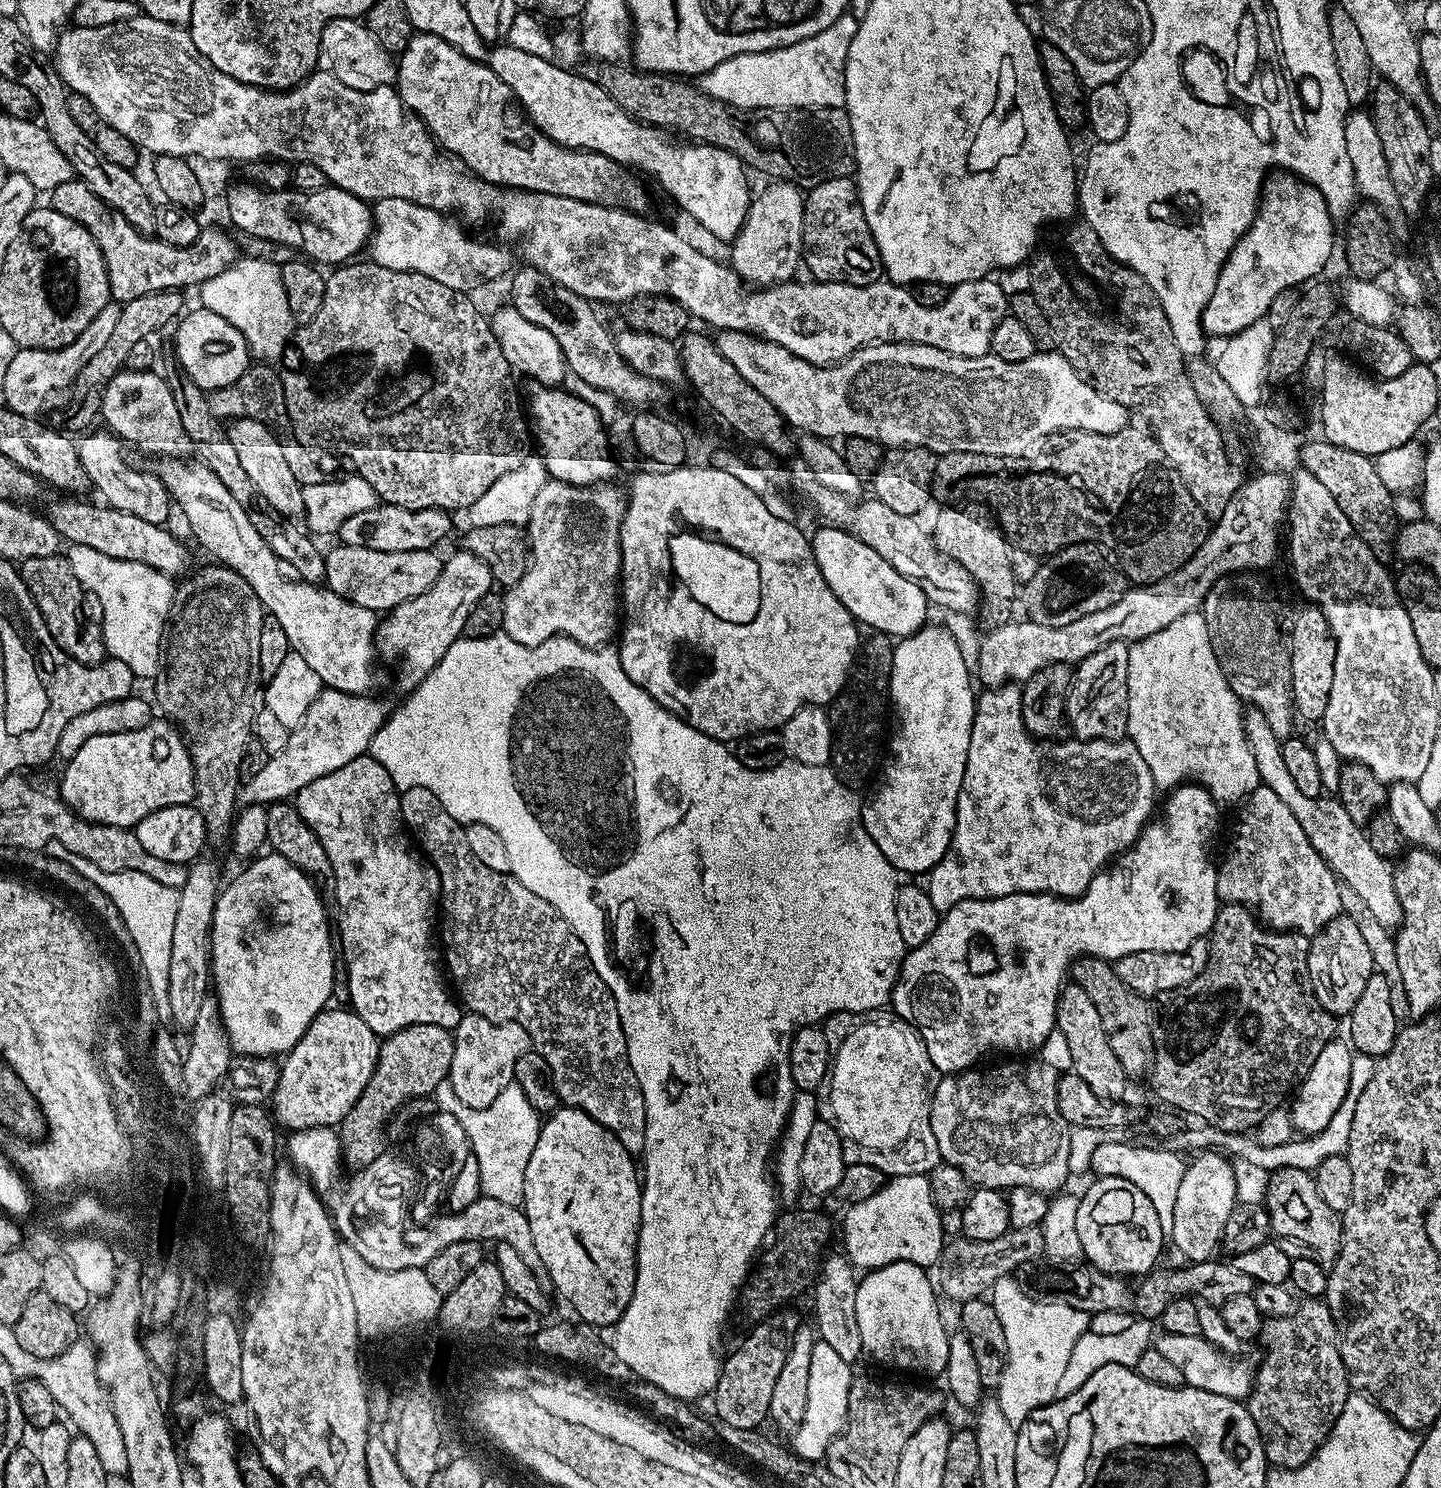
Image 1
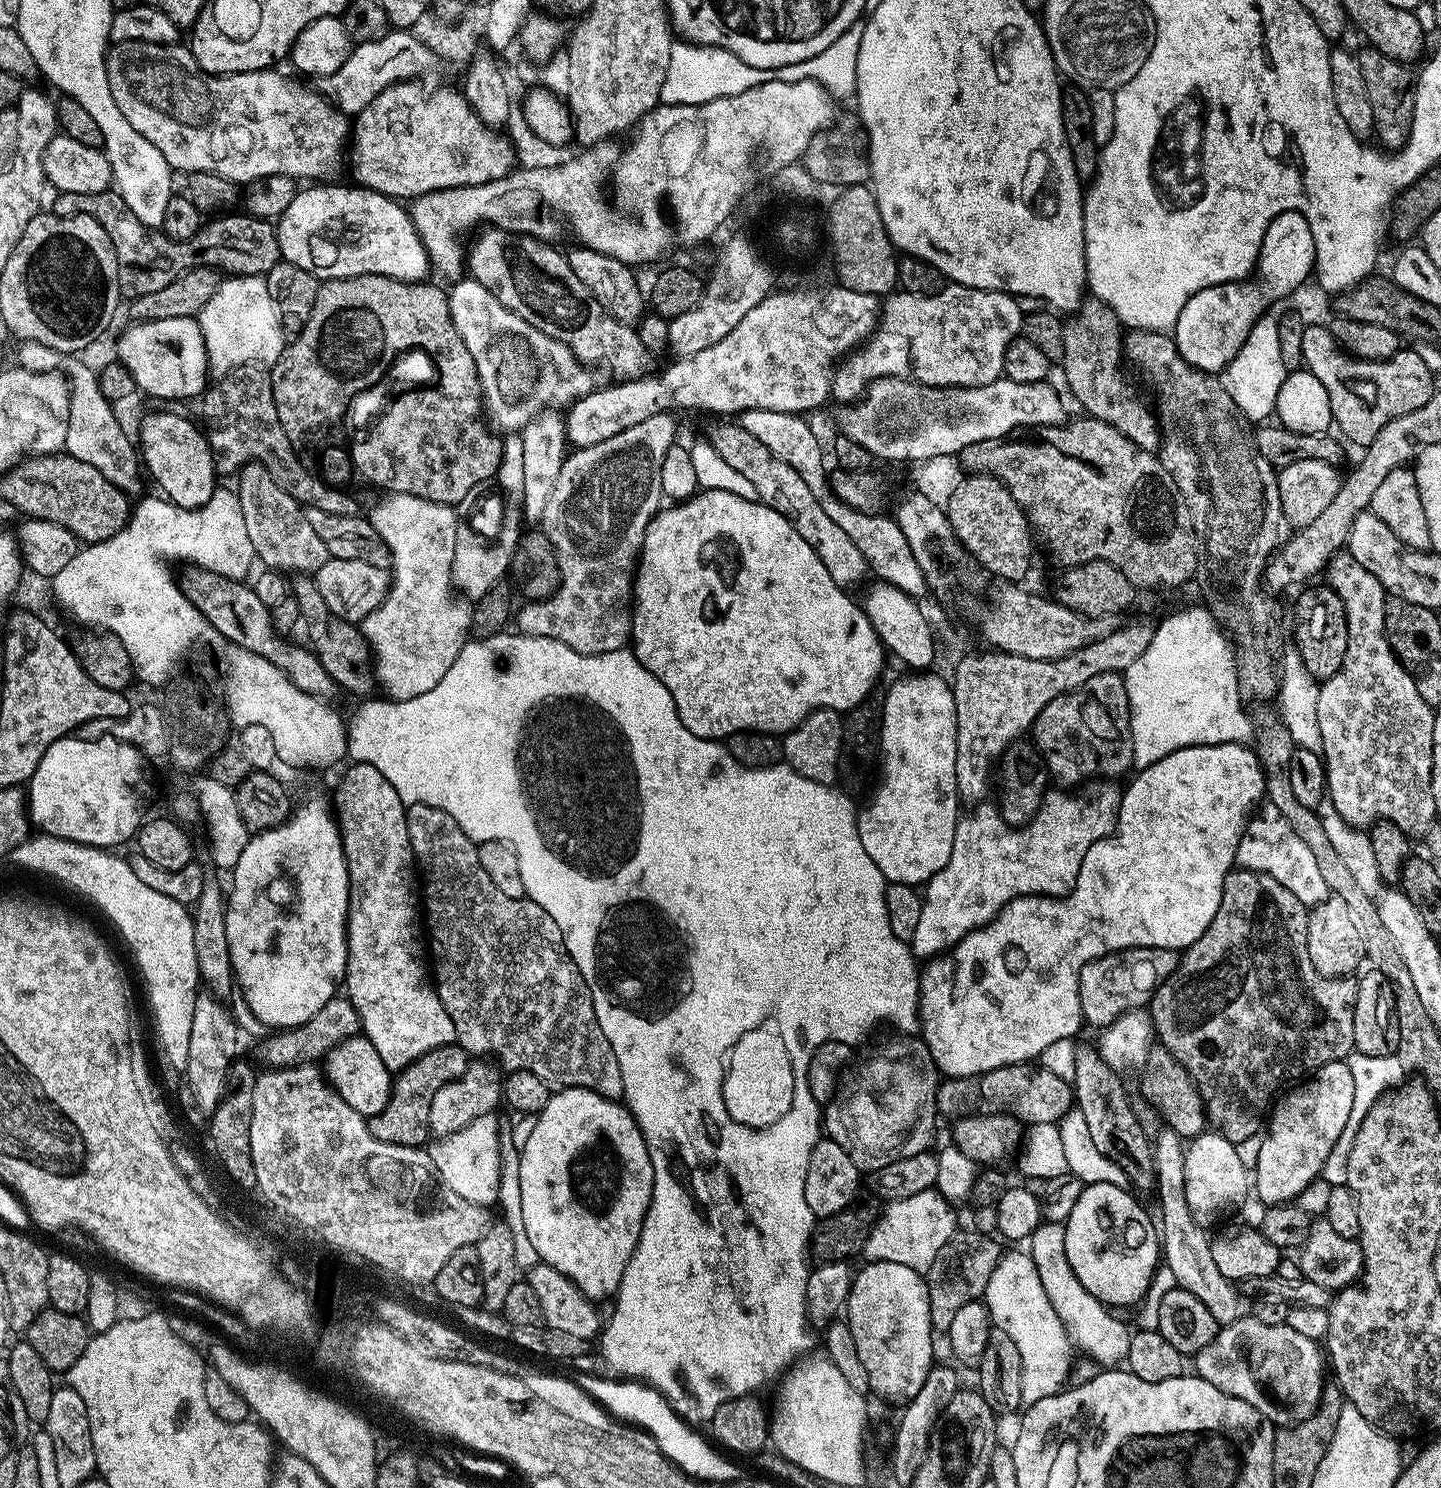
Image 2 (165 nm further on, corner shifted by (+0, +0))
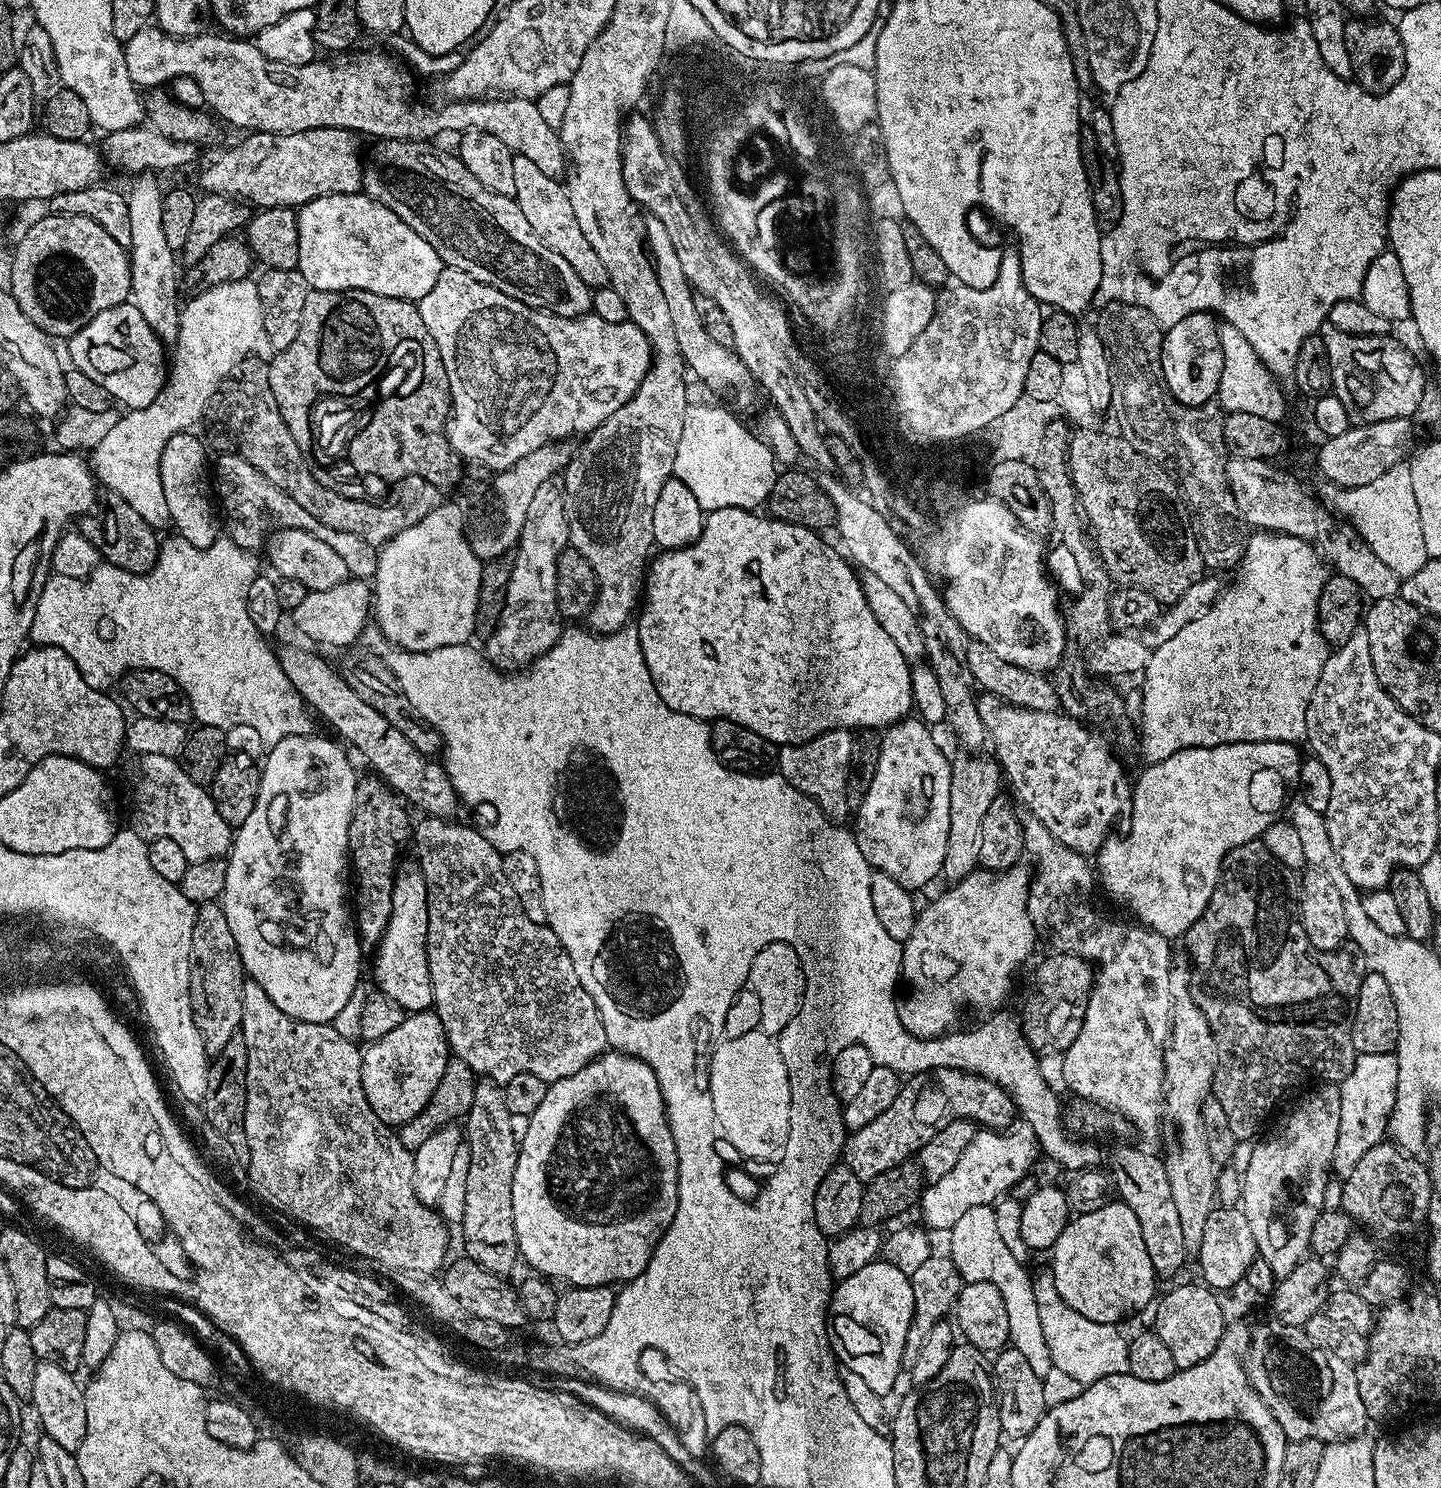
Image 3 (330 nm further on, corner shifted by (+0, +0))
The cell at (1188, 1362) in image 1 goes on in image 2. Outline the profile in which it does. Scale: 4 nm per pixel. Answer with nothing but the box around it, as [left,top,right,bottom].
[1194,1314,1326,1426]

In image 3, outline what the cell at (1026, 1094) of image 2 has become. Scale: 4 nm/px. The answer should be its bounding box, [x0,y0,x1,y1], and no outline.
[842,1068,1017,1182]

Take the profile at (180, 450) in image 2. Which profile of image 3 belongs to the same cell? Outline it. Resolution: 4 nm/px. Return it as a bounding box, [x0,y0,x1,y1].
[161,431,218,548]

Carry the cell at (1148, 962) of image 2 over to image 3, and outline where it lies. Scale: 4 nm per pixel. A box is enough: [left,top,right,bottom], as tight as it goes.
[1022,952,1094,1054]

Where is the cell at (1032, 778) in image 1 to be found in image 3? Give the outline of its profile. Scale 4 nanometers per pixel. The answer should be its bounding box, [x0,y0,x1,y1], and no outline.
[896,866,1038,1036]

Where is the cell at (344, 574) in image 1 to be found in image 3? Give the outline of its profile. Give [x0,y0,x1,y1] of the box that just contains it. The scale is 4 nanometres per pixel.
[290,578,374,649]

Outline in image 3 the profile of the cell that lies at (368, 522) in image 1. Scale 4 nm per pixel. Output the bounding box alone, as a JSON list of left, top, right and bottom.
[214,452,378,581]

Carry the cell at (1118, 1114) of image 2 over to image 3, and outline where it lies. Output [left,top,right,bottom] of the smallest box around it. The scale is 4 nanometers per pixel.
[1108,1148,1190,1278]

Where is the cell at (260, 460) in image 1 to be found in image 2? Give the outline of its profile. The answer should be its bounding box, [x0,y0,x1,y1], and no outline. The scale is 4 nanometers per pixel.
[238,462,330,574]

